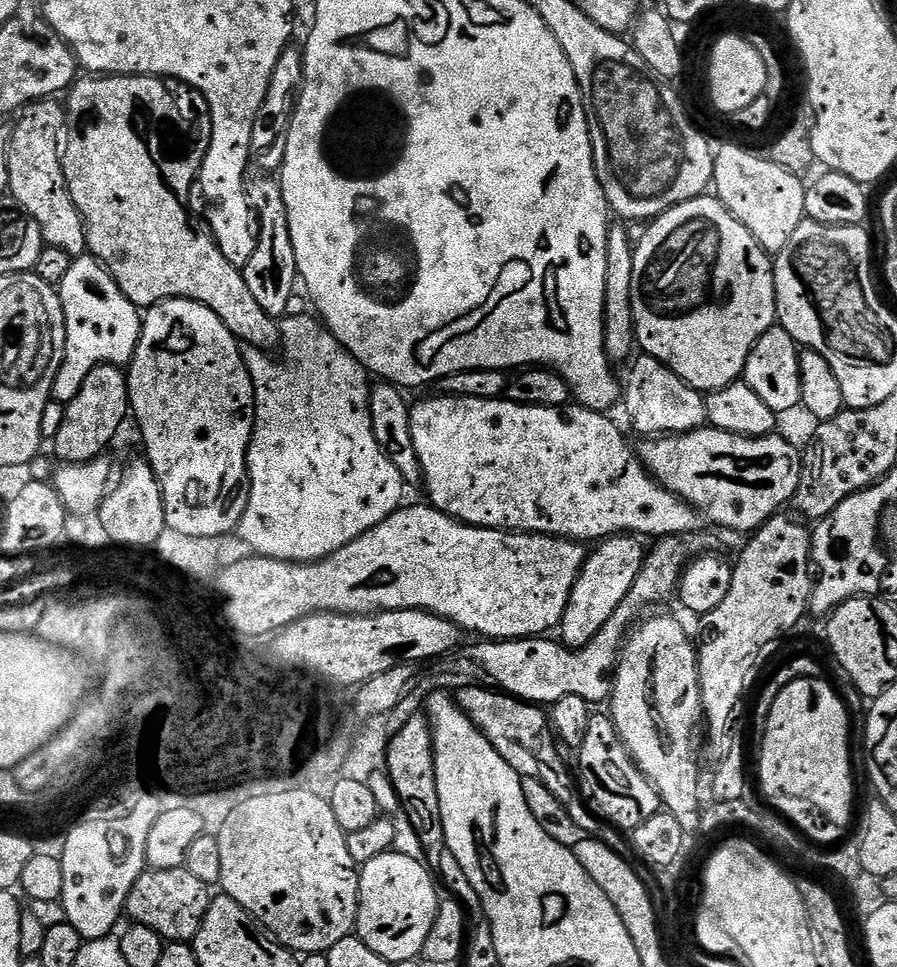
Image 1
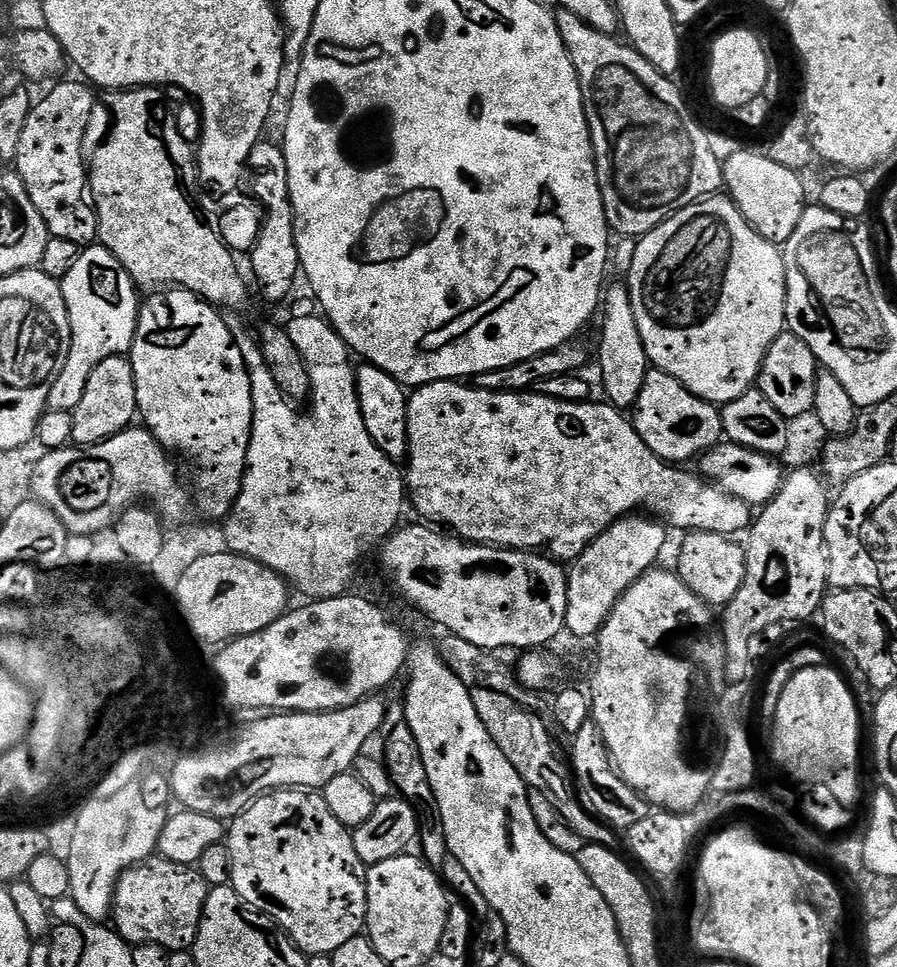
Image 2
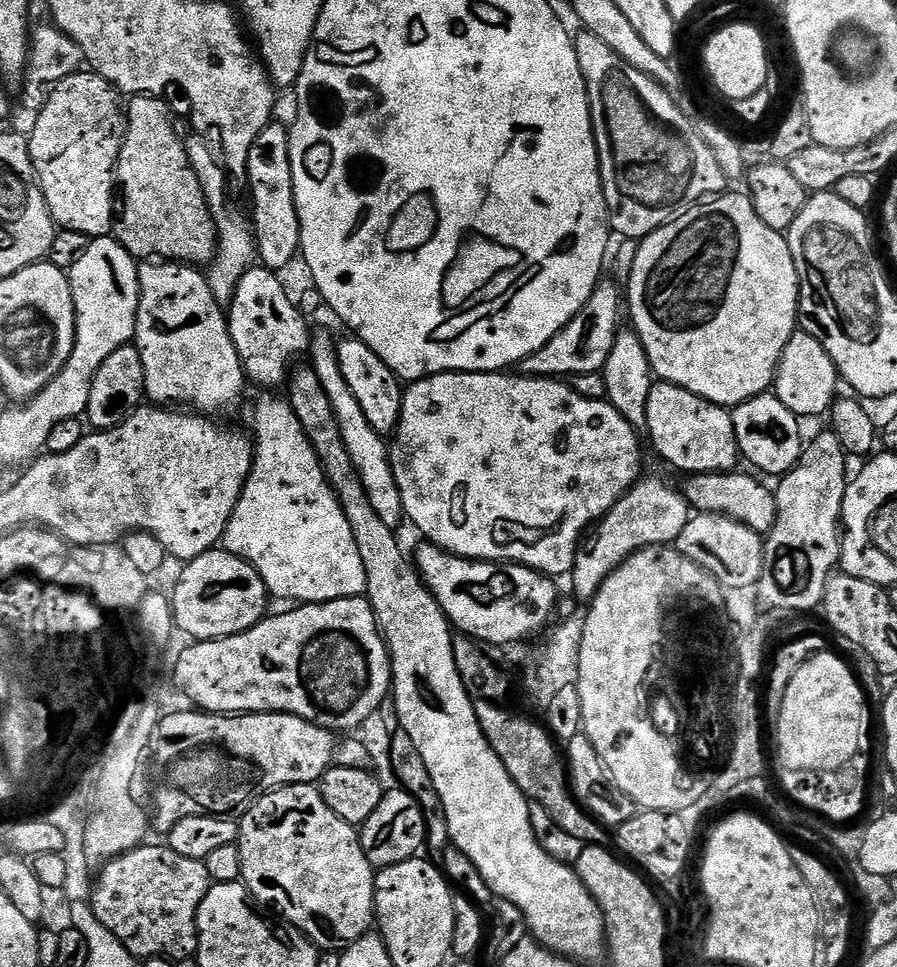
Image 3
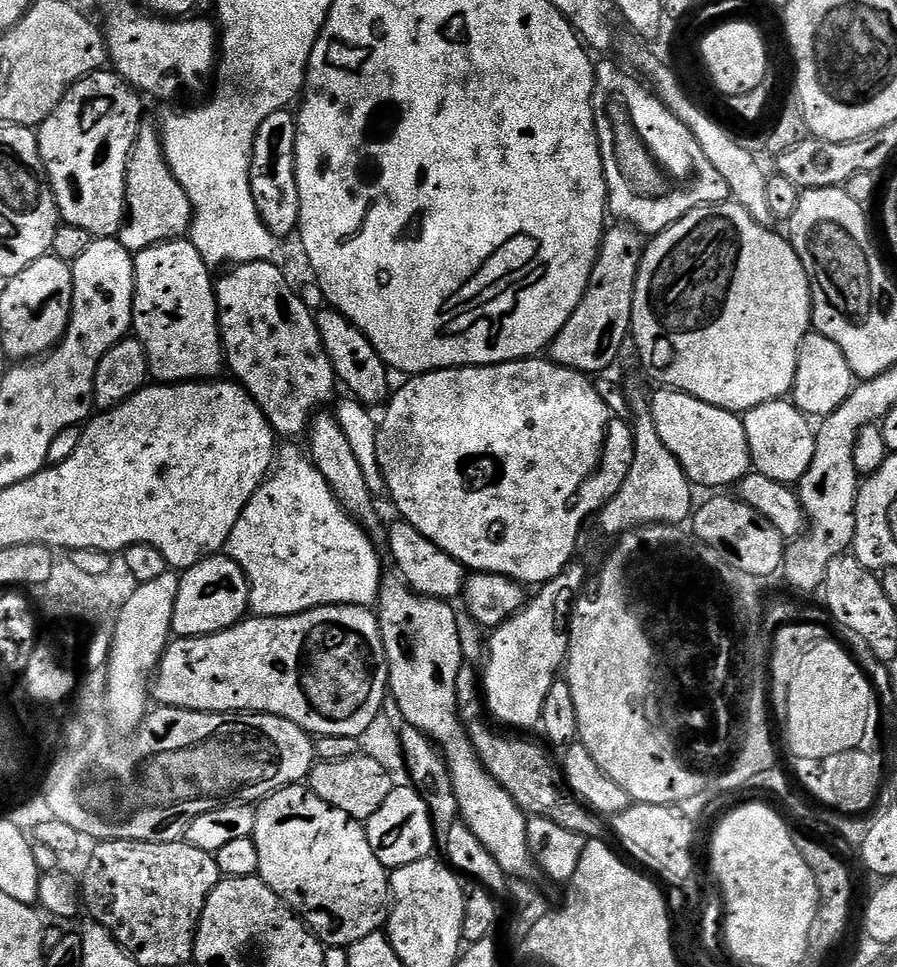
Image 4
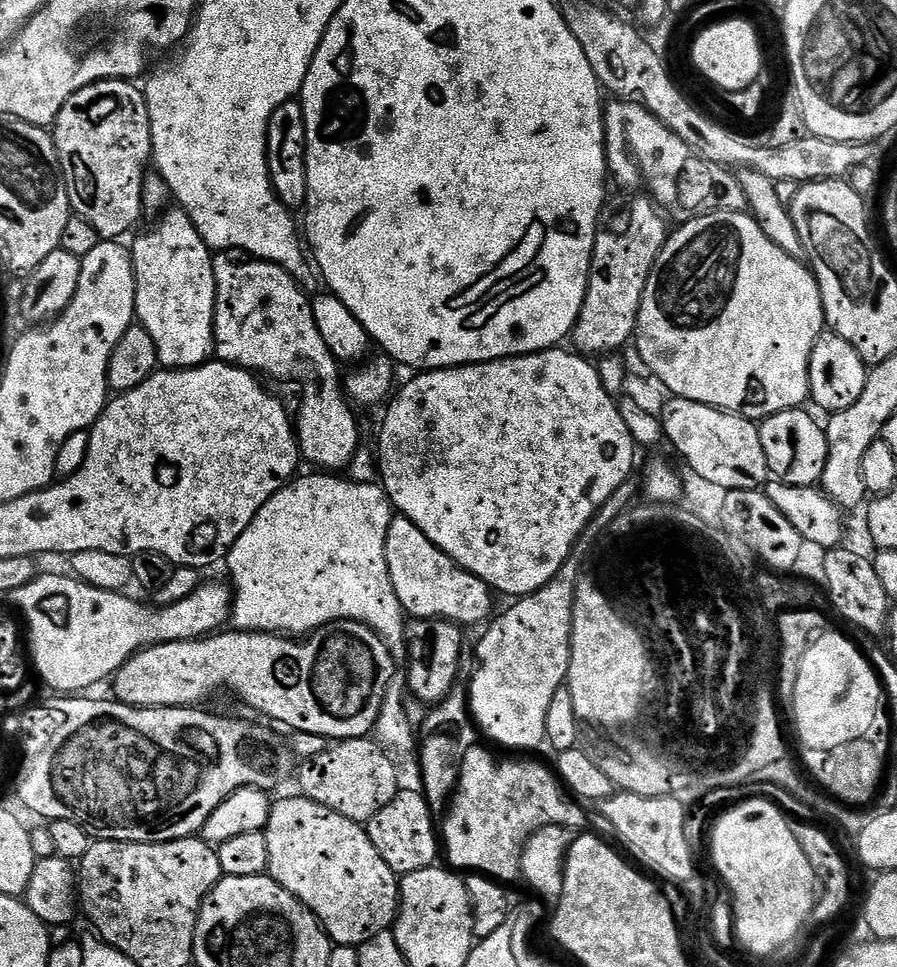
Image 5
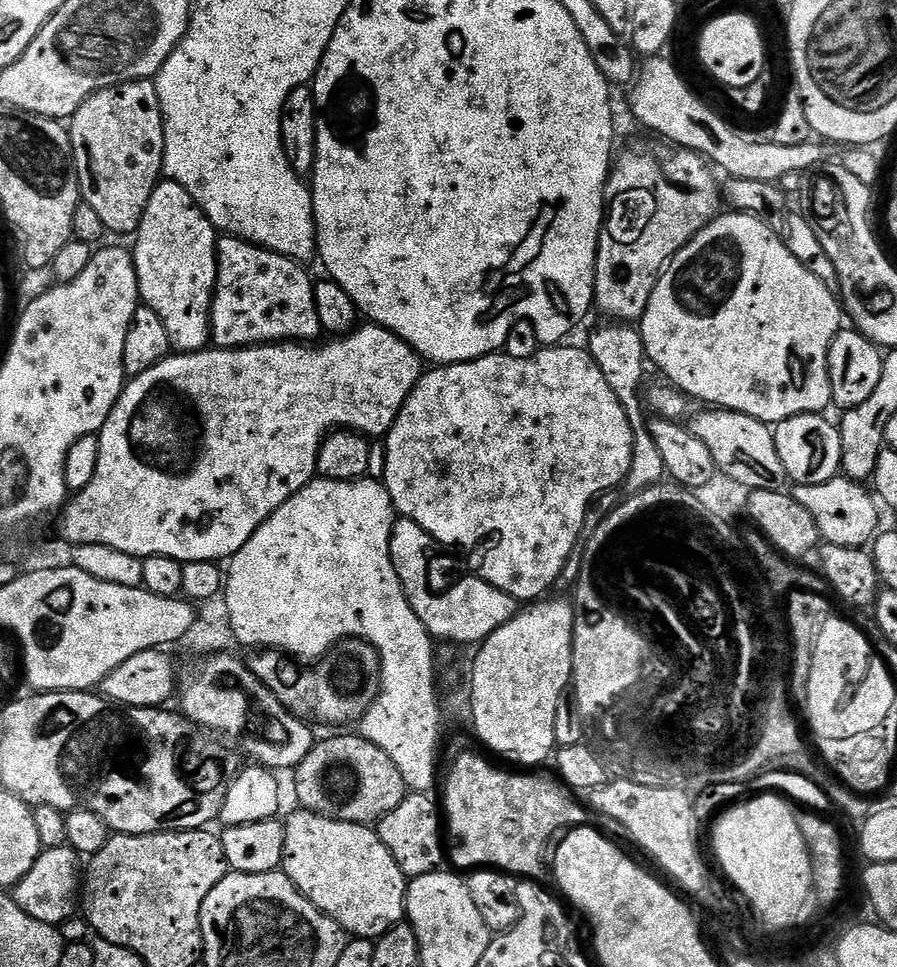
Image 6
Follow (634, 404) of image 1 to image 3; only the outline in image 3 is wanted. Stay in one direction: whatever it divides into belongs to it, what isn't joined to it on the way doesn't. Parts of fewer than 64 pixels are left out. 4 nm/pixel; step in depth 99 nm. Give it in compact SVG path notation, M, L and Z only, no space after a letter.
M663 382L653 383L650 402L646 402L646 435L652 439L656 452L672 468L683 474L706 474L707 472L731 472L741 463L740 447L734 434L731 411L723 404L711 404L690 390Z

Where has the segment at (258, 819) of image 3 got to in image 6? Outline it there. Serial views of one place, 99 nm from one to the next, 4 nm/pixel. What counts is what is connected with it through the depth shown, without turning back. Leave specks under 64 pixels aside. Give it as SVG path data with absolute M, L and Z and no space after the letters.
M296 810L289 820L283 821L284 826L284 862L282 871L290 878L290 882L294 882L294 886L300 891L312 905L324 912L329 918L334 921L337 928L343 930L349 937L363 938L370 941L375 941L377 938L384 935L386 932L392 931L405 919L406 913L404 910L404 899L408 893L408 880L404 872L398 866L398 862L394 862L394 854L390 854L390 850L386 850L386 846L380 840L380 836L376 833L375 827L367 824L351 824L350 822L342 822L341 820L332 820L328 816L319 816L317 812L305 812Z

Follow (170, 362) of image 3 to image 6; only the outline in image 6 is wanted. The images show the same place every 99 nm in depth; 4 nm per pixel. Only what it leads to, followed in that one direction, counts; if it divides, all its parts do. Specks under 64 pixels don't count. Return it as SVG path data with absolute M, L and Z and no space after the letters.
M161 179L146 202L142 222L134 233L136 245L131 245L132 261L138 274L138 290L143 307L154 310L166 328L169 345L177 353L203 352L210 344L210 313L212 293L216 290L216 242L218 233L206 214L186 194L178 182Z

